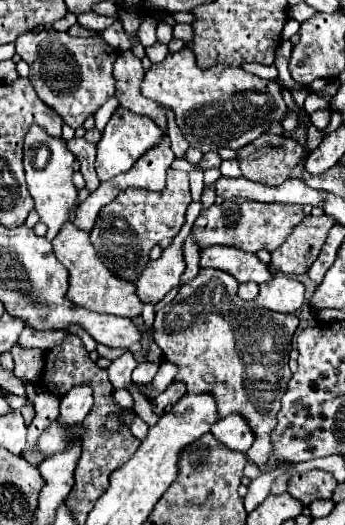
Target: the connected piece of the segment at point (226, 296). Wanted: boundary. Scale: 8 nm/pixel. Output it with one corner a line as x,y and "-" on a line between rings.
201,269
189,283
179,287
179,293
173,303
167,303
155,315
155,343
161,347
167,361
179,365
177,381
187,385
189,393
213,393
217,401
217,409
221,417
229,413
241,413
253,433
253,463
267,471
267,457
271,453
269,433
277,423
277,411
281,395
287,389
287,381
291,379
289,371
289,351
291,337
299,325
297,315
293,313
275,313
255,303
245,303
237,297
237,279
229,277
229,273
221,273
215,269

